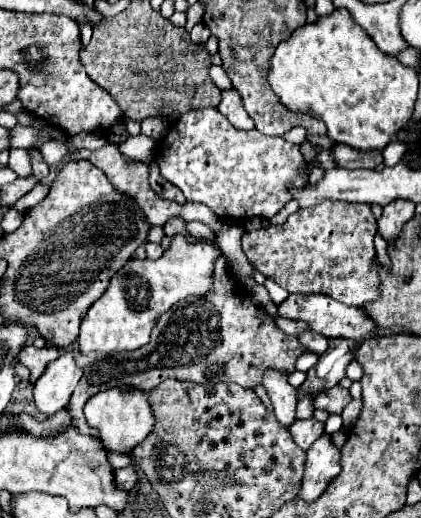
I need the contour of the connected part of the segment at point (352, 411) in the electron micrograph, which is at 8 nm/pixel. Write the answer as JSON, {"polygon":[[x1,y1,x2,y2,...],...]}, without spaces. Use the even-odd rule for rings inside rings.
{"polygon":[[353,399,353,401,343,409,341,417,343,417,343,429,345,429,345,431,349,431,349,429,353,427,353,421,359,417,359,411,361,411,361,401,357,401,357,399]]}

